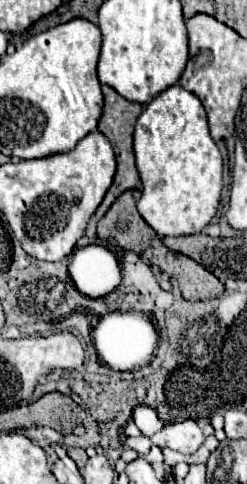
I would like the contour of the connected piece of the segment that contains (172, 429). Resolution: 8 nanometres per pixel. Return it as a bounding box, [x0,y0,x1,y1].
[151,419,205,453]

